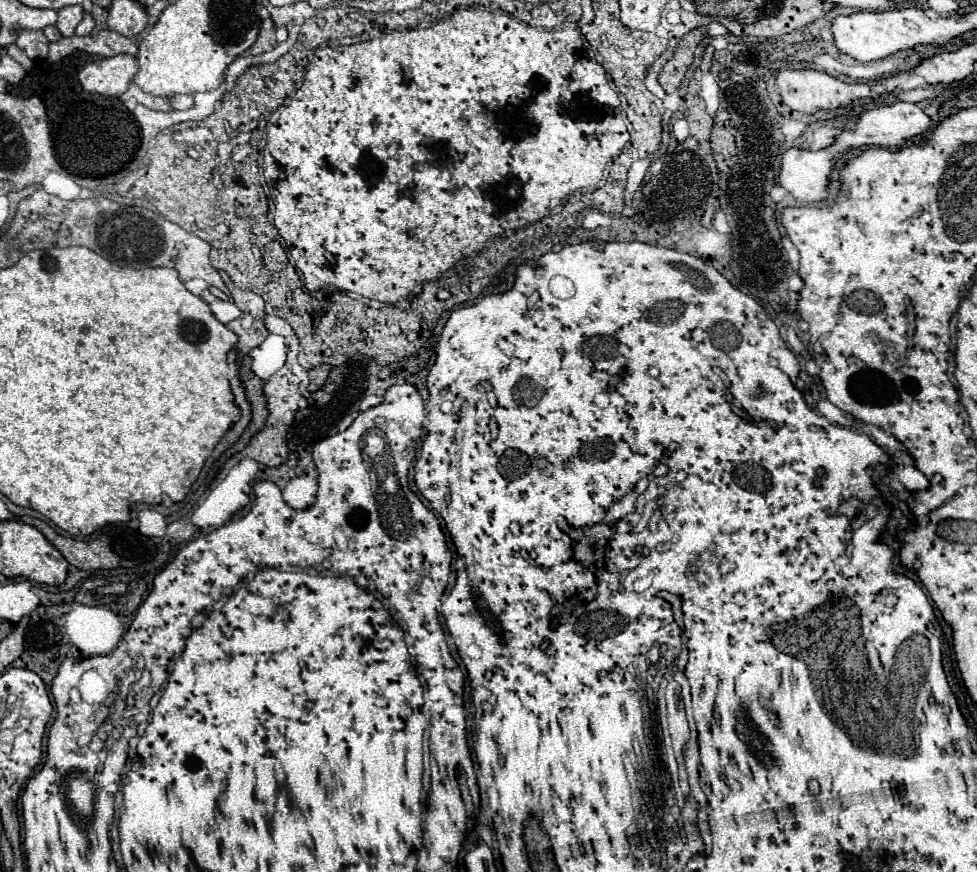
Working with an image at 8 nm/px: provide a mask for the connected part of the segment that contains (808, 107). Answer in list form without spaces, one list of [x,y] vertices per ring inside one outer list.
[[[812,68],[784,70],[784,72],[778,74],[776,84],[778,84],[780,92],[782,92],[784,104],[788,104],[792,110],[798,110],[798,112],[804,112],[804,114],[814,114],[820,108],[832,110],[832,108],[838,108],[842,104],[848,104],[854,98],[874,98],[874,96],[878,96],[872,90],[872,82],[848,84],[848,82],[842,82],[842,80],[826,74],[826,72],[818,72],[818,70],[812,70]]]

